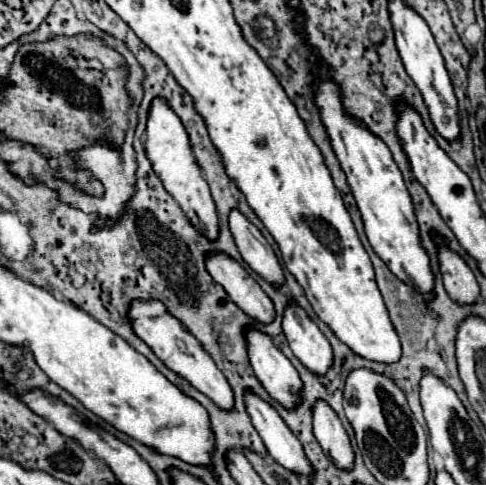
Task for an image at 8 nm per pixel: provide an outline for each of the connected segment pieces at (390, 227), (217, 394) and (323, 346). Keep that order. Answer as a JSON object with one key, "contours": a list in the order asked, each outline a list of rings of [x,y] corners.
{"contours":[[[[316,80],[316,84],[312,84],[312,92],[316,92],[316,108],[320,108],[320,118],[324,120],[332,150],[356,198],[370,246],[402,282],[414,286],[426,298],[430,298],[434,288],[430,260],[420,246],[414,206],[388,146],[378,136],[372,136],[372,132],[368,132],[360,120],[346,112],[342,104],[342,92],[336,88],[336,84],[332,84],[332,80]]],[[[132,300],[128,304],[128,320],[130,320],[136,336],[140,340],[144,340],[150,346],[150,350],[172,372],[184,376],[184,380],[188,380],[196,390],[200,390],[202,394],[212,398],[220,408],[224,408],[224,410],[232,408],[232,402],[234,402],[232,388],[226,382],[224,374],[216,368],[216,364],[208,356],[208,352],[204,352],[204,348],[200,348],[200,342],[180,324],[180,320],[176,320],[176,316],[172,316],[164,308],[164,304],[160,304],[160,300]]],[[[288,304],[282,318],[284,336],[294,356],[312,372],[324,374],[332,366],[332,348],[320,328],[298,304]]]]}

